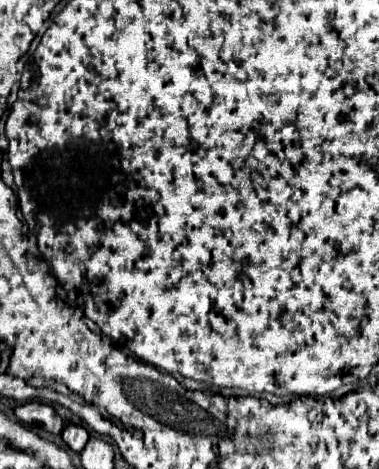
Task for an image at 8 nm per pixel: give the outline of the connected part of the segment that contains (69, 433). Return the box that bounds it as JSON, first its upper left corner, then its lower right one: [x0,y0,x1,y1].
[62,425,90,453]

